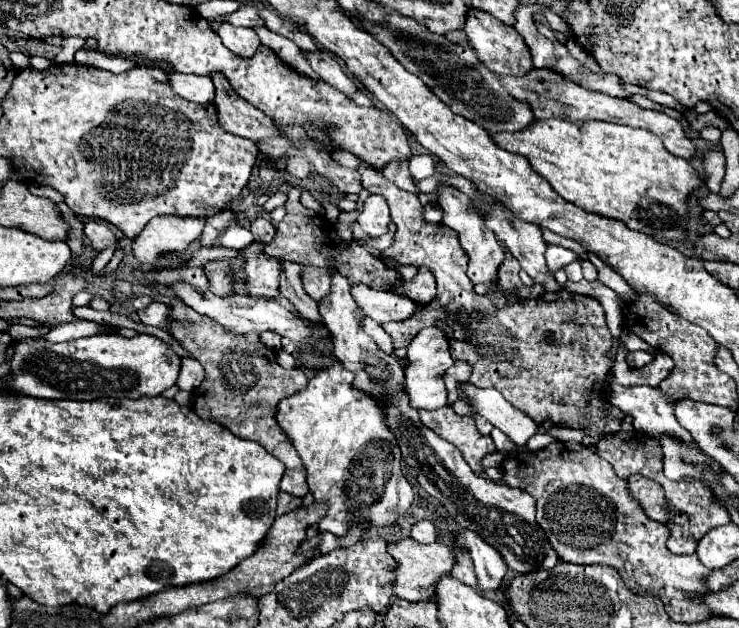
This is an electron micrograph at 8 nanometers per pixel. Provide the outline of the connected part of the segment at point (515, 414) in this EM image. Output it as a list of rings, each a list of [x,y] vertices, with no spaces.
[[[458,384],[468,398],[472,398],[472,406],[480,416],[484,416],[490,424],[500,428],[504,434],[512,438],[518,450],[524,450],[526,442],[536,434],[538,424],[520,410],[510,408],[504,396],[492,388],[476,388],[472,384]]]

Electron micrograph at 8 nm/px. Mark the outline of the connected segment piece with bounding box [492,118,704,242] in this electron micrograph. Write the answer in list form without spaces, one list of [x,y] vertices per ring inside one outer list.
[[[550,118],[550,120],[538,120],[522,132],[502,132],[492,138],[494,142],[500,144],[500,148],[506,148],[508,152],[528,158],[532,170],[542,178],[546,178],[546,182],[554,188],[556,194],[584,208],[586,212],[620,220],[630,230],[642,232],[658,242],[684,242],[686,224],[682,224],[682,220],[690,210],[688,196],[696,188],[700,188],[704,180],[696,174],[694,166],[688,160],[670,154],[656,138],[656,134],[650,134],[648,130],[636,130],[600,120],[572,124],[562,118]]]

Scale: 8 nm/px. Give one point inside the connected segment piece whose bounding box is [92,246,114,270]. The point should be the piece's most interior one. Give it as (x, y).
(103, 258)

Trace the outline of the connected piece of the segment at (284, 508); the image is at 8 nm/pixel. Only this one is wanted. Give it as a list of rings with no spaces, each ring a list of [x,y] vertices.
[[[288,494],[286,496],[280,496],[280,500],[278,500],[278,514],[294,510],[300,502],[302,502],[300,498],[294,498],[294,496],[288,496]]]

